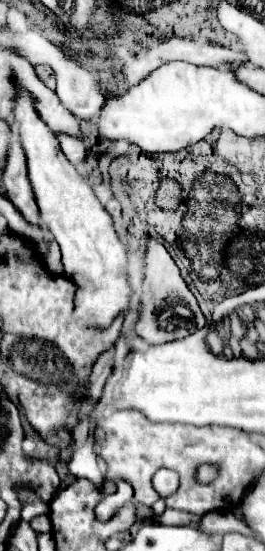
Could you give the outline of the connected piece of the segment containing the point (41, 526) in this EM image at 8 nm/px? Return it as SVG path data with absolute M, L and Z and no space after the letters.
M48 515L34 517L34 519L30 521L30 525L32 525L32 529L34 529L36 533L52 533L52 525L50 525L50 519L48 519Z

